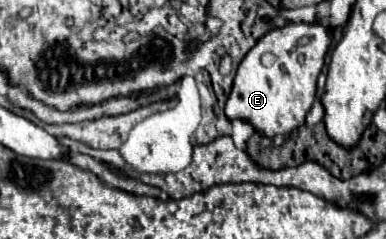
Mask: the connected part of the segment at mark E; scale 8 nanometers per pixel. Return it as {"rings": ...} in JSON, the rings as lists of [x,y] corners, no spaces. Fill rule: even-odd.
{"rings":[[[286,23],[266,33],[242,59],[232,93],[226,101],[226,117],[246,119],[256,131],[276,137],[286,135],[304,123],[316,99],[316,79],[324,67],[324,57],[332,41],[330,27],[320,23]],[[268,53],[272,57],[268,57]]]}

